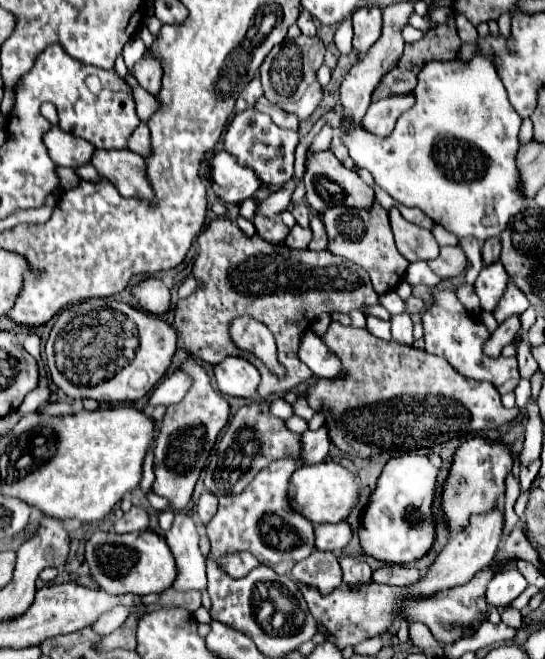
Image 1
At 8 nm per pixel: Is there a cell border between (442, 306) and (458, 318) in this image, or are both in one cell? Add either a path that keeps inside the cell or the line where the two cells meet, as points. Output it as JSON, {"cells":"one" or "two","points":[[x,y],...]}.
{"cells":"one","points":[[447,317]]}

